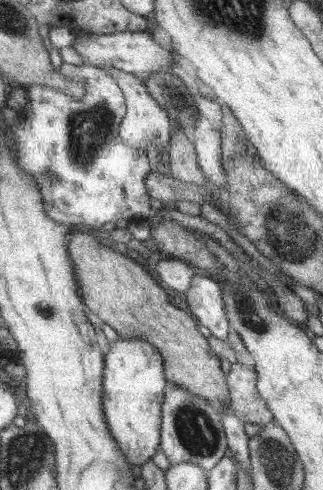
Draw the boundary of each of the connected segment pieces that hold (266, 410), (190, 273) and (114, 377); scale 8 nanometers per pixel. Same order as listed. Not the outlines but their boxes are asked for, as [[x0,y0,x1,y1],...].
[[229,364,275,426],[155,256,199,296],[105,340,169,468]]

